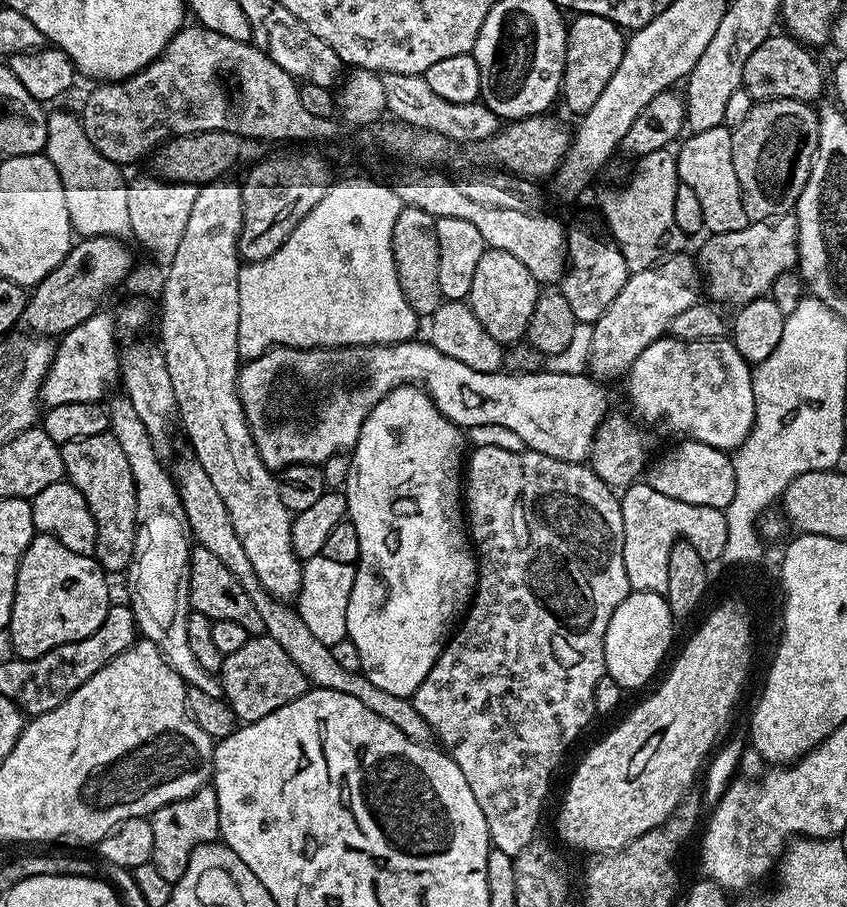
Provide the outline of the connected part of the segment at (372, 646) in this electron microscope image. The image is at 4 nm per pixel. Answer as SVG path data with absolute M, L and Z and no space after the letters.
M403 384L401 388L390 390L370 410L370 414L362 422L362 430L358 434L358 442L351 449L352 465L346 485L348 498L347 519L352 521L354 530L358 530L358 550L360 559L355 565L356 577L353 582L353 590L350 591L349 606L346 608L347 639L352 640L358 650L361 659L359 671L363 672L374 686L381 690L387 690L389 694L412 697L422 686L426 674L438 662L440 651L444 649L446 641L453 635L454 625L467 613L472 597L476 595L476 581L478 579L478 557L474 551L474 545L470 539L470 533L466 527L466 505L462 499L462 469L466 464L465 433L454 422L447 420L434 406L434 402L428 397L423 387L415 384Z

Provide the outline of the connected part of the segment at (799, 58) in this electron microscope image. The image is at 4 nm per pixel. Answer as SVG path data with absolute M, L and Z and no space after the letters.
M783 35L768 36L766 42L762 42L754 54L750 54L746 70L742 70L743 88L756 102L778 99L819 101L820 91L826 88L826 72L820 69L819 62L808 53L811 51L805 45L791 35Z

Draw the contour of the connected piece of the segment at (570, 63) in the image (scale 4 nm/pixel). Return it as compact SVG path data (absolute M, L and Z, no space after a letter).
M579 13L576 20L567 25L566 58L564 59L564 82L562 85L562 104L575 114L583 114L598 102L602 89L610 82L618 62L622 62L626 36L622 29L610 18L598 14Z

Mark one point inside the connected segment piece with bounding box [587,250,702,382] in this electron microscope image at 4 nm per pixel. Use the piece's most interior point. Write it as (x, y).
(651, 299)

